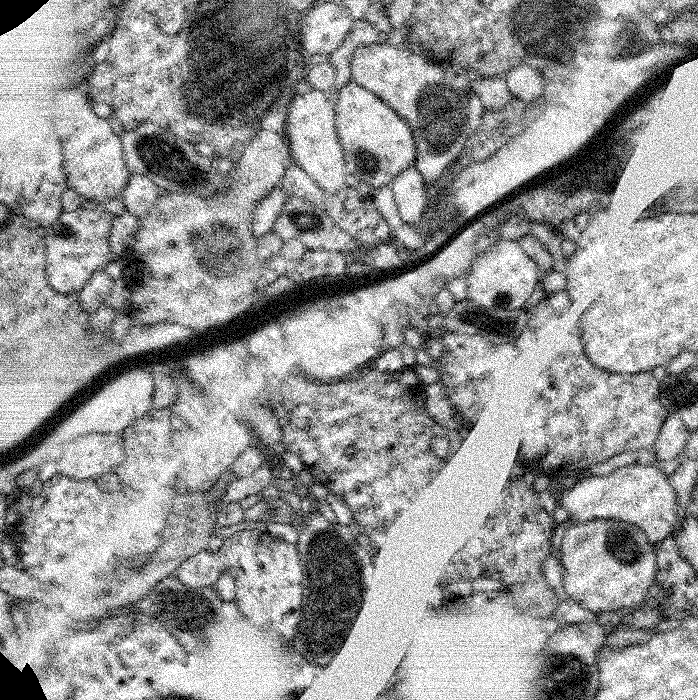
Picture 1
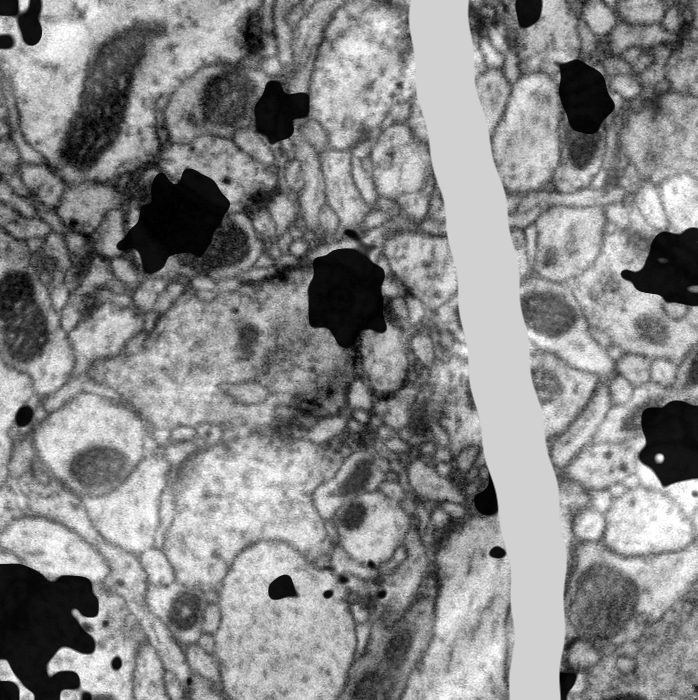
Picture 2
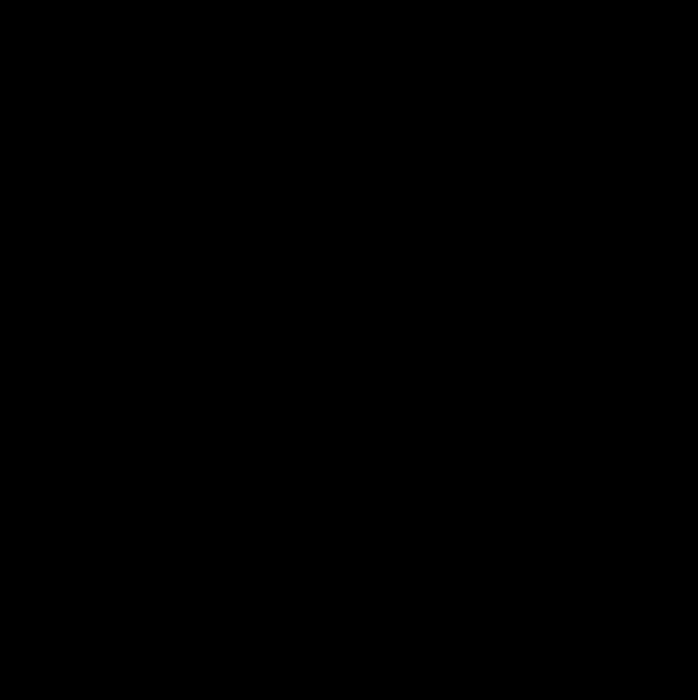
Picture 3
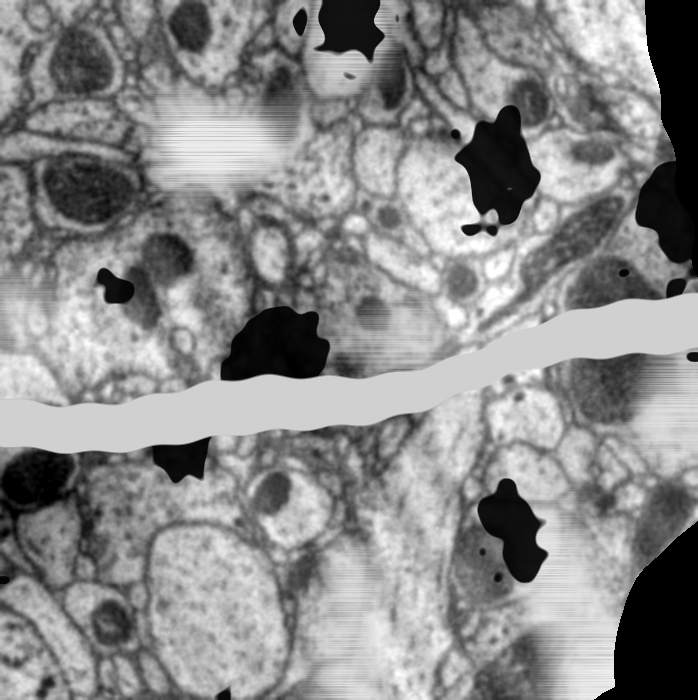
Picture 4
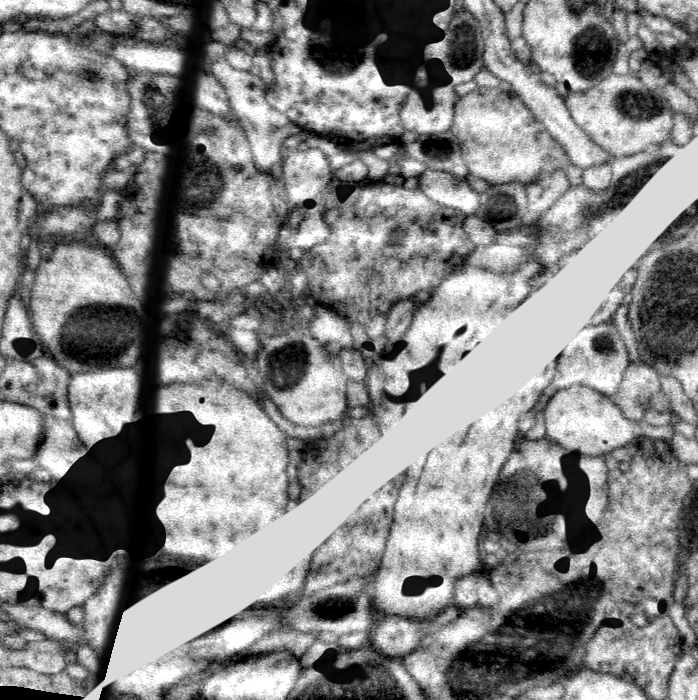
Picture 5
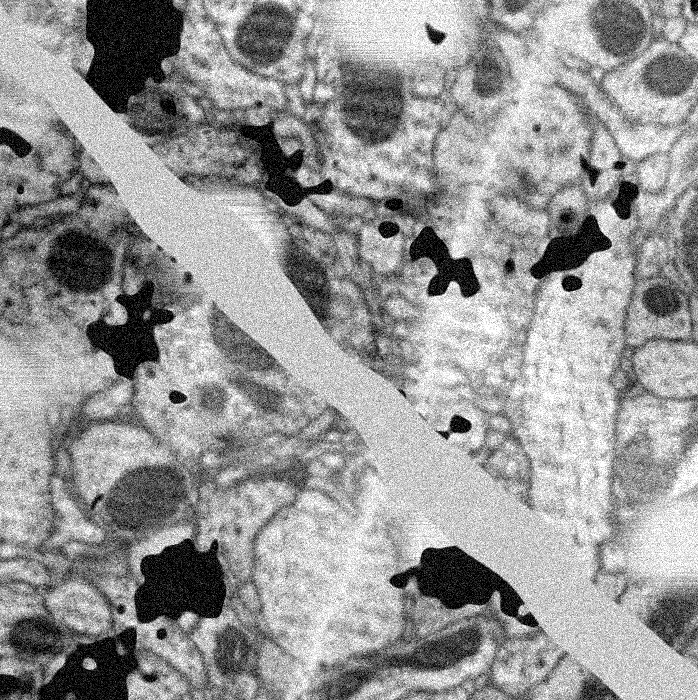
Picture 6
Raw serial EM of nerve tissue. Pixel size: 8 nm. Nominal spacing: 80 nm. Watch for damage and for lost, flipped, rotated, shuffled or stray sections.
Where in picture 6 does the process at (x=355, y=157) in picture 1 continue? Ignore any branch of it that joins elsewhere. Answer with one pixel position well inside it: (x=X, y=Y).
(x=671, y=369)

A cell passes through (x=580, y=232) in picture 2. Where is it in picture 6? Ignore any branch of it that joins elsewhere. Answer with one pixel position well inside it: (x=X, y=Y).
(x=463, y=152)

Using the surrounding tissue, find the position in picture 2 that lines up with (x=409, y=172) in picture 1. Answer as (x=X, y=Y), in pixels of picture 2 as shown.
(x=590, y=532)

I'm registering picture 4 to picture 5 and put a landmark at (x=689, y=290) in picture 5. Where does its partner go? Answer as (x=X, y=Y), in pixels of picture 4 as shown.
(x=617, y=292)

